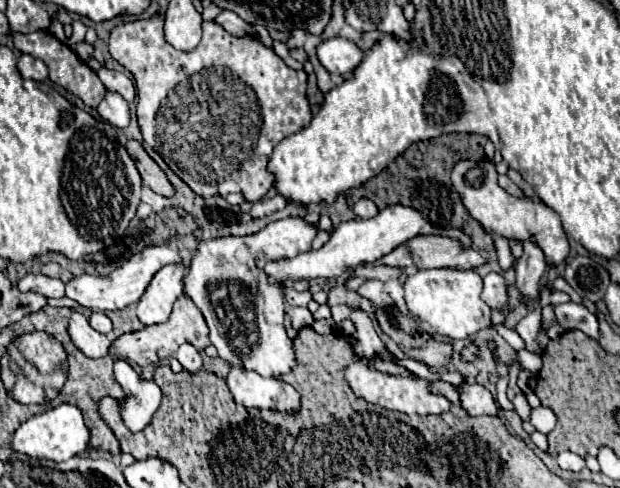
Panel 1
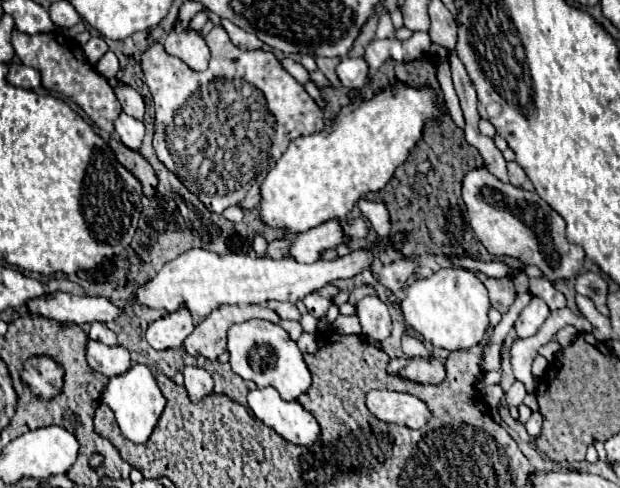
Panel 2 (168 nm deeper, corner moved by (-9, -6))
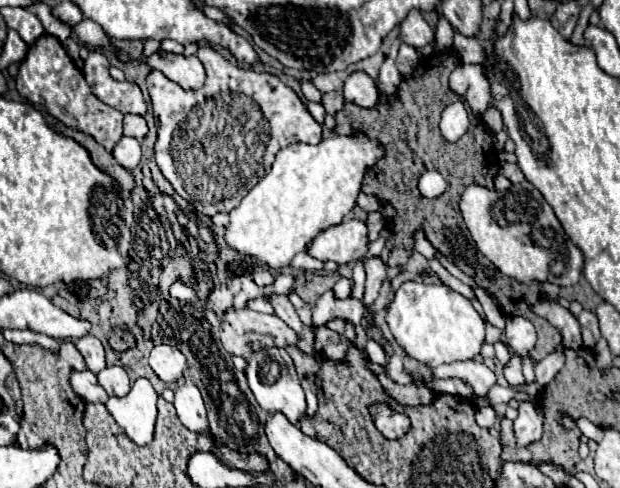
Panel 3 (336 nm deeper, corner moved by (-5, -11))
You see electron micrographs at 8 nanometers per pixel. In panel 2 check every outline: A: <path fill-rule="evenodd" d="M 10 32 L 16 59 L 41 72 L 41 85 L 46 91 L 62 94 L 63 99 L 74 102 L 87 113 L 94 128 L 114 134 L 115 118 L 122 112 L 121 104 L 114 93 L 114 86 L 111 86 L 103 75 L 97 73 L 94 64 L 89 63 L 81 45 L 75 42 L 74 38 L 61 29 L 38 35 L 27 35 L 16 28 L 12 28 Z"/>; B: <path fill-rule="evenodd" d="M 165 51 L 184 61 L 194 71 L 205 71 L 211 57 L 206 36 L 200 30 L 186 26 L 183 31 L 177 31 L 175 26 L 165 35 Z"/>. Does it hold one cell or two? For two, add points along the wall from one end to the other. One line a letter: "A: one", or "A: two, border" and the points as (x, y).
A: one
B: one

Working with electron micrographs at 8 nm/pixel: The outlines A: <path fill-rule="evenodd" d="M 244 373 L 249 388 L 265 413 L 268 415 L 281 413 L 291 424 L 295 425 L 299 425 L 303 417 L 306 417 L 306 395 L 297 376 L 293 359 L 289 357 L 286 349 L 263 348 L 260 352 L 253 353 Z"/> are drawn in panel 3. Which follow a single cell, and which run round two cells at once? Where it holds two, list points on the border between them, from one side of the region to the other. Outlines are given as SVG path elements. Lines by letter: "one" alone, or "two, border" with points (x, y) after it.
A: one

